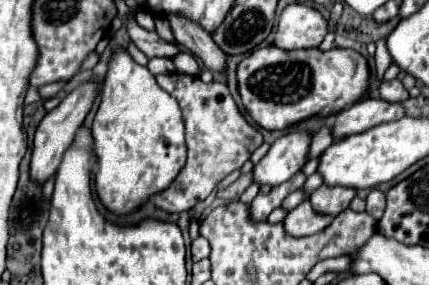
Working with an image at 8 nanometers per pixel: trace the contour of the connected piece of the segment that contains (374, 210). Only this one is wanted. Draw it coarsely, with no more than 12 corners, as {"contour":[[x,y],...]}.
{"contour":[[372,189],[366,197],[366,211],[380,219],[386,197]]}

